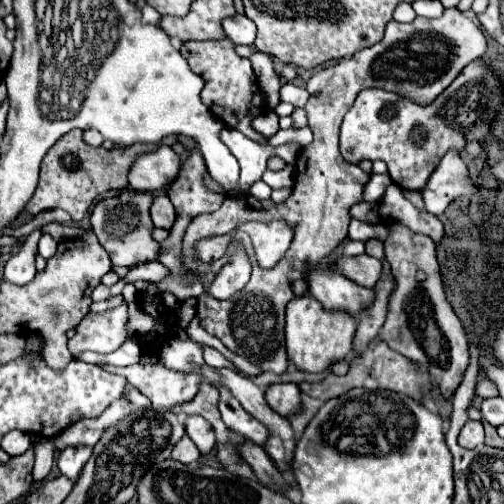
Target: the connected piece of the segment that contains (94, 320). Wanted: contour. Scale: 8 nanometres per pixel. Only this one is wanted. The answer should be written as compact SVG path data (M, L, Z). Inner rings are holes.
M126 303L106 313L88 313L76 327L76 335L68 341L70 353L78 355L82 351L96 353L116 351L130 337L126 333L126 321L128 321Z

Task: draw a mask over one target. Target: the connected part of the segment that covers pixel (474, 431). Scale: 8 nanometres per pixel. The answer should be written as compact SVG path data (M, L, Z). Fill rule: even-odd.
M468 419L468 423L460 431L458 443L466 449L474 449L476 445L482 445L484 443L484 425L482 425L482 421Z

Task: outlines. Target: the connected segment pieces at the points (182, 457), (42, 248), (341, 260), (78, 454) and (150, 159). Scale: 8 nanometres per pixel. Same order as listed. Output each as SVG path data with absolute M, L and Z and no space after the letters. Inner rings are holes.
M182 437L172 449L172 459L180 461L180 463L186 463L186 465L198 461L198 457L200 457L200 451L196 449L196 445L192 443L190 437Z
M42 235L40 245L38 245L38 253L40 253L44 259L54 257L54 253L56 253L56 241L54 241L50 235Z
M358 255L358 257L338 257L336 259L338 269L352 279L354 283L362 287L374 287L382 273L382 261L370 257L370 255Z
M66 447L58 455L58 467L62 475L66 475L72 481L78 481L90 453L92 453L92 447Z
M162 145L158 151L140 155L136 159L128 181L134 191L158 191L172 183L180 171L180 157L172 151L172 147Z

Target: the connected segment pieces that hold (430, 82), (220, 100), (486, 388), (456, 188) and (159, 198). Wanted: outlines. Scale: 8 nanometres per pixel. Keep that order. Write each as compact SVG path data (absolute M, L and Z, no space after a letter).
M446 9L444 15L438 19L416 17L412 23L390 21L380 43L362 49L350 59L342 59L312 75L306 85L310 99L304 109L308 115L308 127L314 133L314 141L306 145L298 155L298 175L292 187L292 195L280 205L274 205L270 199L258 201L248 193L242 193L238 197L226 197L218 211L194 217L186 229L182 251L184 263L186 269L199 274L204 289L212 285L214 275L218 275L218 271L229 262L233 249L236 249L235 245L230 245L224 257L204 263L196 259L196 243L204 237L232 233L242 221L248 219L282 219L294 231L290 249L274 269L260 269L255 253L252 255L250 237L244 233L240 235L239 240L244 243L252 264L250 281L242 291L238 291L226 301L212 297L208 291L198 297L196 315L200 317L200 325L210 335L218 337L232 351L234 347L246 349L246 353L242 353L240 349L236 349L236 353L244 355L250 363L258 363L262 369L274 371L278 375L286 371L288 357L284 351L284 309L288 301L296 297L292 291L292 281L304 279L304 269L308 267L308 263L318 265L318 261L328 257L332 249L336 249L336 245L344 241L350 223L348 209L354 203L362 201L364 181L368 181L368 175L358 165L344 161L338 151L338 131L342 117L352 107L354 99L364 87L392 91L418 105L428 105L456 79L456 75L468 63L480 59L486 53L486 45L488 43L484 33L472 19L462 15L458 9Z
M230 39L222 41L188 41L180 45L180 53L186 57L190 69L198 73L204 79L204 89L202 89L202 101L208 105L208 109L230 129L238 129L244 133L248 139L266 145L268 139L258 133L252 127L252 113L250 111L266 111L266 99L256 83L254 71L250 67L250 61L240 57L234 49L234 43Z
M480 379L476 383L476 395L482 397L482 399L488 399L488 397L496 397L498 391L496 391L496 387L488 379Z
M448 151L436 171L432 173L432 179L428 179L428 187L420 191L426 203L426 211L440 217L448 203L460 197L472 199L478 195L478 187L470 179L470 171L466 163L456 155L454 151Z
M156 195L154 197L154 203L150 207L150 215L152 215L152 221L156 227L164 227L164 229L172 227L176 213L174 213L174 205L170 203L168 195Z

